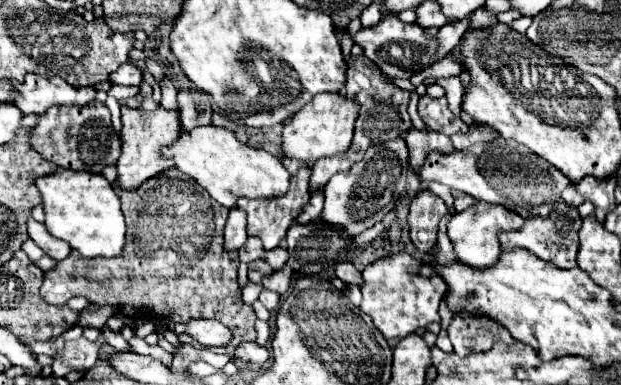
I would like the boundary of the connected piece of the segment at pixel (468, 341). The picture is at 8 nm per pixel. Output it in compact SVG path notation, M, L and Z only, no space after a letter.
M455 315L448 326L448 336L458 356L468 356L472 352L490 350L490 346L498 340L507 344L515 342L505 328L487 318L477 316L460 318Z

